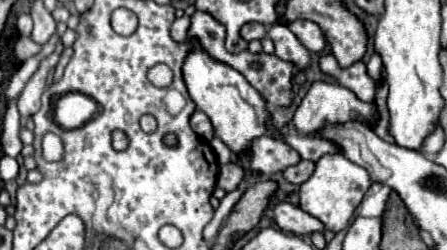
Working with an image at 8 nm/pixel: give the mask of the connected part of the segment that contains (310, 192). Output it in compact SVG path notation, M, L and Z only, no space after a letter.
M339 152L325 154L315 162L315 170L309 176L309 180L305 180L299 188L301 210L315 216L317 220L323 222L327 230L337 234L349 224L351 216L355 214L355 208L361 204L369 186L371 186L371 178L363 166L353 164Z

